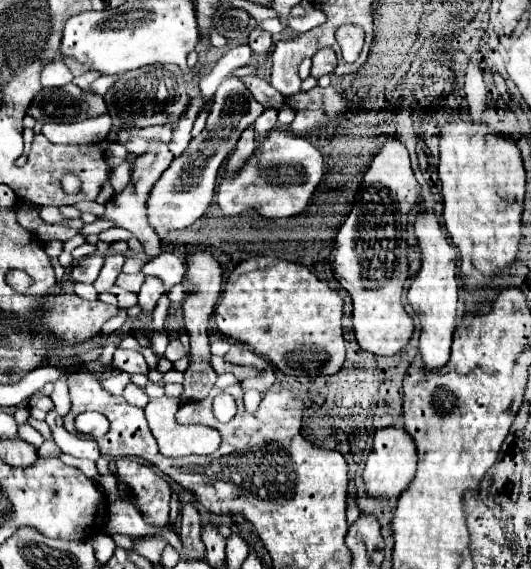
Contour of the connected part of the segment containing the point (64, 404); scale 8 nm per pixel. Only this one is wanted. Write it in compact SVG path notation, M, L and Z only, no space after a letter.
M63 373L63 375L59 377L59 381L54 383L54 389L50 396L54 403L55 410L62 417L64 417L69 412L71 407L67 376L68 373Z

